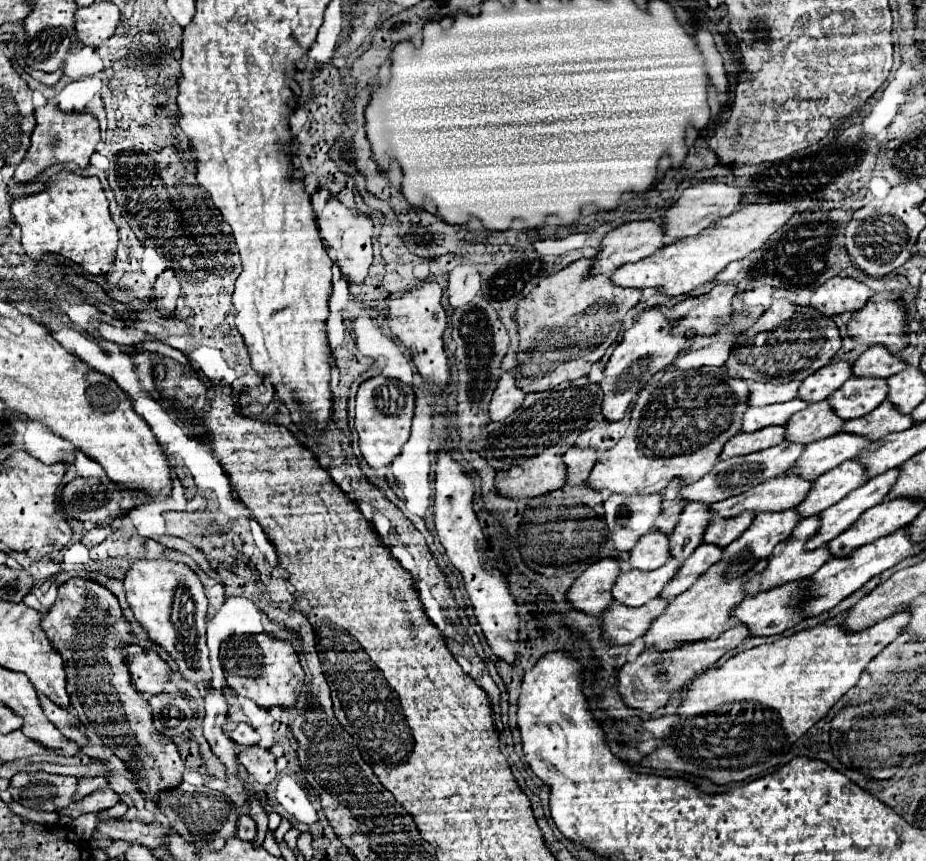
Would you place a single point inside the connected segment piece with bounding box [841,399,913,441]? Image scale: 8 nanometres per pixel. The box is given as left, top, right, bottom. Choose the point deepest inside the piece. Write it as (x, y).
(886, 418)

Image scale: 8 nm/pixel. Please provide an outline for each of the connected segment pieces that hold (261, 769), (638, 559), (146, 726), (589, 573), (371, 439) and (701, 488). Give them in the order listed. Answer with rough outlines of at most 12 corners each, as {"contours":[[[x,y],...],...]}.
{"contours":[[[251,745],[237,759],[261,785],[277,777],[271,749]],[[653,529],[631,551],[631,567],[653,571],[671,559],[669,535]],[[73,577],[41,627],[89,735],[155,793],[183,761],[129,677],[117,597]],[[599,559],[577,577],[567,599],[601,615],[615,601],[619,559]],[[397,379],[361,383],[361,455],[385,467],[409,441],[413,393]],[[781,441],[719,461],[681,497],[711,505],[785,475],[805,451]]]}

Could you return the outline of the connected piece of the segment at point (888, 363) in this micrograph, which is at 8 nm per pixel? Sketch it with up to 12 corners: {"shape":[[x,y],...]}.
{"shape":[[885,345],[869,347],[853,375],[889,377],[907,363]]}

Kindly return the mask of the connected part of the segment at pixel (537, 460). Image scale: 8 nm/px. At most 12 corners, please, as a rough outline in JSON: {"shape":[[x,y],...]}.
{"shape":[[553,439],[521,463],[489,459],[495,487],[507,497],[537,497],[567,481],[563,453]]}

